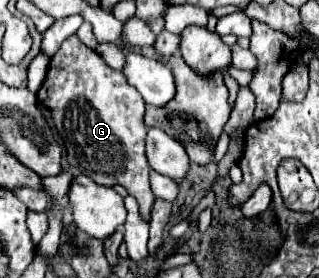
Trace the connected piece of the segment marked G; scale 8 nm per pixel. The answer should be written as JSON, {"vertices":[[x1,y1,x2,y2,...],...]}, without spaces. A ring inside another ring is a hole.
{"vertices":[[74,34,50,58,48,76,38,90,38,102,52,112,52,120,68,152,68,164,98,184,122,184,140,202,140,214,148,222,156,196,150,190,150,166,144,154,146,126,142,116,146,104,138,90,126,82,124,74,106,66,102,56,86,48]]}

